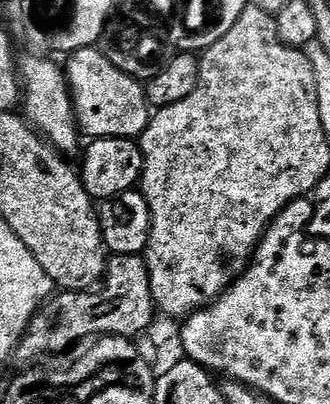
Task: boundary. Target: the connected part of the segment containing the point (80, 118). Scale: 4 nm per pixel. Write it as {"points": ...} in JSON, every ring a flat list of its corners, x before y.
{"points":[[87,46,67,55,66,77,81,135,93,138,139,139,148,126,150,107,145,87,106,60,103,49]]}

